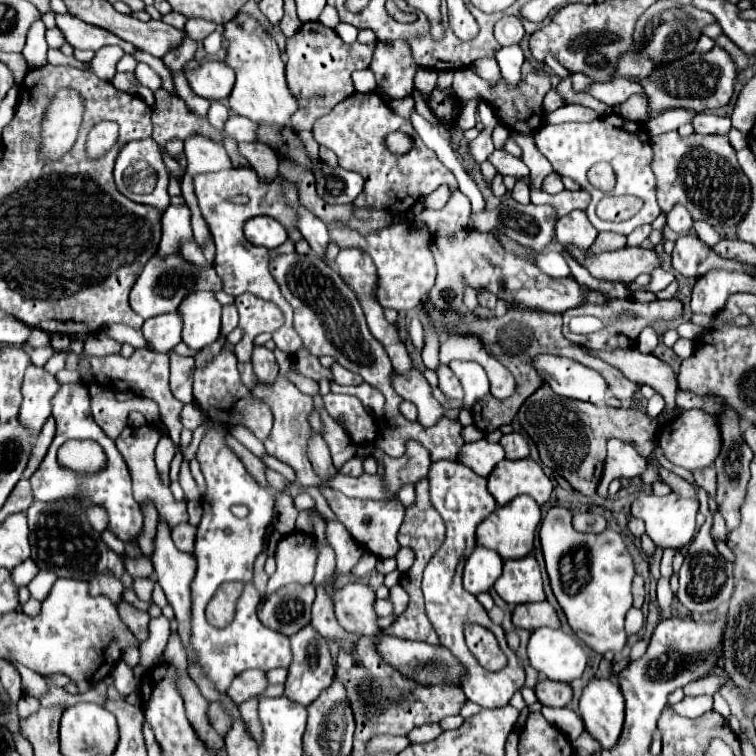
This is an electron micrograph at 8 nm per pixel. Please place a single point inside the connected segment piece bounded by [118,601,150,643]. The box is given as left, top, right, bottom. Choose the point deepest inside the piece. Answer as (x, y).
(137, 621)

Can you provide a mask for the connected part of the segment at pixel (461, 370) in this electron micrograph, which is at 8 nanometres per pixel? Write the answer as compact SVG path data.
M452 361L450 369L458 377L464 389L464 409L472 409L474 403L484 399L490 393L490 381L482 365L476 361Z

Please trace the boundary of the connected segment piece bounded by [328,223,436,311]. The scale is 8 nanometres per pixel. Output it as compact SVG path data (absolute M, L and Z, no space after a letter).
M336 223L336 229L328 231L328 233L330 233L330 241L336 243L340 249L360 249L372 257L376 271L378 271L376 295L378 295L378 303L382 307L390 307L396 311L400 311L400 309L410 311L434 287L436 263L434 263L434 255L430 251L432 235L418 231L412 223L388 225L388 227L372 231L368 235L362 235L350 227Z

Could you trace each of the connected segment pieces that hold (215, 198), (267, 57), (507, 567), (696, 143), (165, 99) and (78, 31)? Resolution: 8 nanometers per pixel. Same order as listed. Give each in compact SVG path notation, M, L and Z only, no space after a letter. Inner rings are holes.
M252 167L194 175L194 191L198 197L202 217L206 219L212 239L216 243L214 269L216 269L218 277L222 279L224 293L236 297L236 295L242 295L248 291L260 299L276 303L284 315L284 325L272 333L272 341L276 343L276 347L280 351L294 355L300 349L300 337L292 329L292 307L282 297L280 287L276 285L276 281L272 279L272 275L268 271L270 251L264 247L254 247L250 241L242 239L244 223L256 215L268 215L268 217L280 219L280 223L284 227L296 225L296 219L292 219L292 211L288 211L288 207L284 207L284 203L280 203L280 191L276 191L276 187L262 187L262 183L258 183L256 171ZM238 195L248 195L250 201L246 205L240 205L234 201L234 197L238 197Z
M236 15L222 29L224 39L228 41L228 59L226 63L236 71L236 83L230 93L230 107L236 115L248 117L250 121L266 127L288 127L290 117L298 109L298 101L286 83L284 63L276 41L248 15Z
M534 555L504 561L504 571L500 579L494 583L494 589L510 605L546 599L542 589L540 567Z
M678 131L652 137L652 171L656 175L658 205L664 213L670 213L676 205L684 205L694 221L706 221L710 225L736 227L736 223L748 211L750 187L746 175L740 171L736 153L728 143L728 137L698 135L680 137ZM724 183L724 197L722 197Z
M156 91L156 115L154 115L154 139L158 145L166 145L168 139L178 137L186 139L192 133L206 133L216 137L222 143L222 135L212 129L212 125L204 119L198 119L190 111L180 97L170 95L168 91Z
M56 13L56 27L64 33L66 41L76 47L76 49L94 49L98 51L104 45L118 45L124 49L124 53L132 55L136 51L136 47L116 35L112 35L110 31L104 31L96 25L88 25L82 19L76 19L70 13Z

